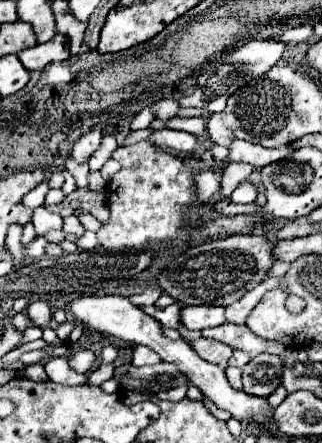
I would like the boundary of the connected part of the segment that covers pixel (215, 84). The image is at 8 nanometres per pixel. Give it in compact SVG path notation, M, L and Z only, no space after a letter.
M268 39L268 41L250 41L246 45L242 45L240 49L236 49L234 53L230 53L228 57L224 57L222 65L218 63L218 67L214 71L204 71L198 79L198 87L192 95L188 97L182 97L180 99L181 107L198 107L198 109L206 109L210 113L218 113L226 107L226 101L228 97L244 83L264 75L272 65L276 65L284 53L284 43L280 41L274 41L274 39Z

